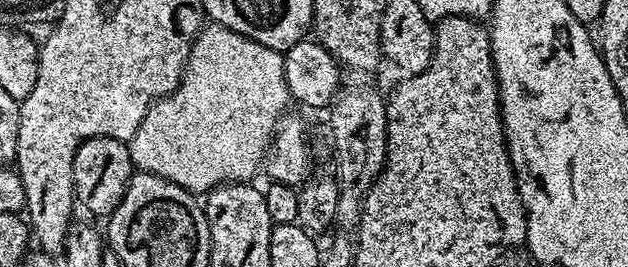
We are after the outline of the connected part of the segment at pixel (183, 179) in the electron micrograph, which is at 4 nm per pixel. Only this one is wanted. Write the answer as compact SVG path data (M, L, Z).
M209 23L207 26L201 27L200 35L192 43L192 49L188 55L188 64L184 68L184 76L180 79L180 84L169 96L162 96L159 100L152 103L146 118L142 118L142 126L138 126L138 130L133 134L130 141L132 163L139 171L149 172L155 176L166 178L193 194L207 194L213 188L219 188L221 184L251 181L253 179L251 176L259 168L261 171L262 165L265 163L272 146L272 137L275 136L277 128L280 127L285 119L286 113L284 111L287 110L288 104L290 105L290 97L286 86L283 55L274 51L270 46L262 46L258 42L254 42L234 30L224 28L218 23Z

